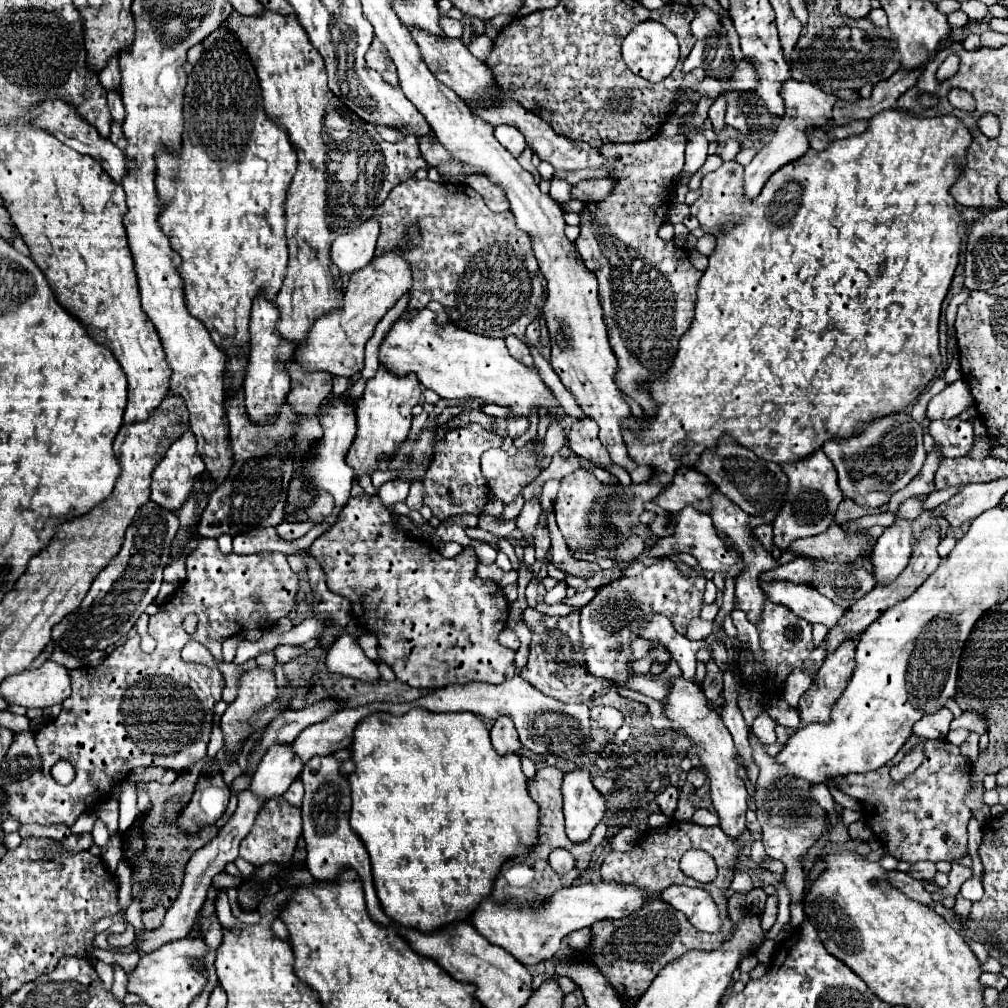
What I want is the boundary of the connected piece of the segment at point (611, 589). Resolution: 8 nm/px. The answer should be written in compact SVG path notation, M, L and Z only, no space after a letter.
M662 557L632 579L622 577L596 589L596 597L580 609L582 643L590 675L606 677L626 685L636 675L636 671L630 667L634 661L630 641L638 637L642 625L652 613L660 613L672 621L680 635L684 635L688 623L698 617L700 609L704 607L704 585L704 573L680 573L674 561Z

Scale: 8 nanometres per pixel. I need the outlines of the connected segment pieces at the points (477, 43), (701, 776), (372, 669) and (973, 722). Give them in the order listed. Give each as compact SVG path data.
M474 35L474 39L468 43L468 49L472 51L474 57L486 59L486 55L490 55L492 51L492 41L488 35Z
M694 765L692 767L692 771L688 773L688 777L686 777L696 789L700 789L702 785L704 785L704 781L706 781L706 773L704 773L704 769L702 769L702 765Z
M344 633L330 649L326 657L326 667L332 673L354 677L360 681L378 681L378 663L370 661L352 635Z
M964 711L950 724L950 730L957 728L970 729L970 731L976 731L978 735L984 735L988 731L988 719L986 715L980 715L976 711Z

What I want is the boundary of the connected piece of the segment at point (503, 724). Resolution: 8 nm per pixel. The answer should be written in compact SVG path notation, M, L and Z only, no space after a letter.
M506 717L496 719L496 723L490 731L490 741L492 741L492 747L498 751L498 755L518 753L522 747L518 741L518 735L514 731L514 723L510 723L510 719L506 719Z

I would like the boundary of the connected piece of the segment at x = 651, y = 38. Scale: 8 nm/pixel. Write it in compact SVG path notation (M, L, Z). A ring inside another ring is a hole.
M654 21L640 23L622 41L622 57L624 57L624 63L628 65L628 69L632 73L640 75L646 81L660 83L662 79L666 79L674 71L674 67L678 63L678 41L676 41L676 35L670 33L666 27L662 27L662 23L654 23ZM634 51L642 51L644 55L642 57L634 57Z

